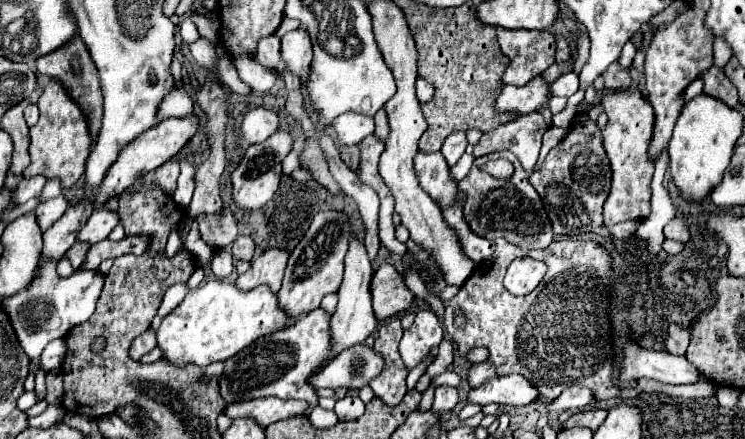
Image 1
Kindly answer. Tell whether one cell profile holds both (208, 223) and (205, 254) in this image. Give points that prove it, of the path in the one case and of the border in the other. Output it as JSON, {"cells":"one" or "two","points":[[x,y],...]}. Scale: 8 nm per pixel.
{"cells":"two","points":[[197,219],[201,240],[215,252]]}

